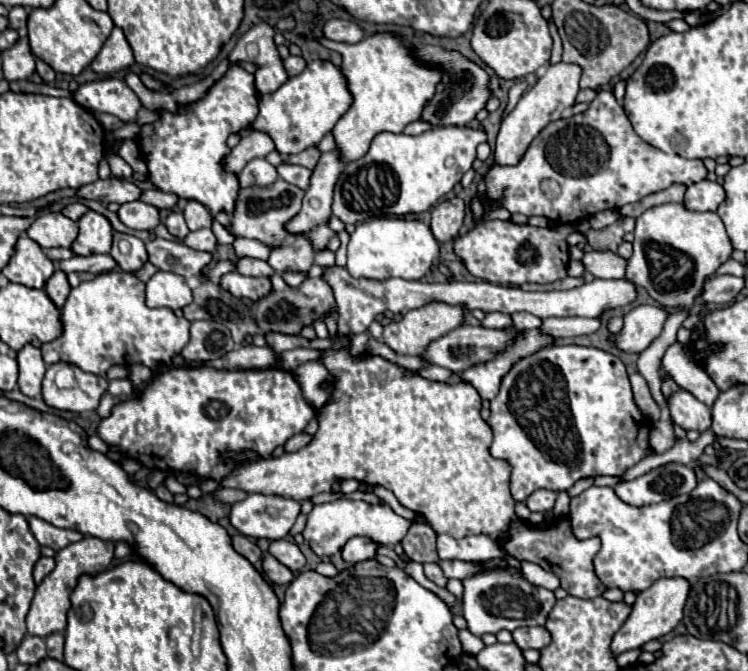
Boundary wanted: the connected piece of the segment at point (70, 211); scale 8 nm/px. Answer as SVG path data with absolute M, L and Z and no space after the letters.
M70 203L70 205L66 205L66 207L62 209L62 213L64 213L66 217L70 217L72 221L78 221L86 211L88 211L88 207L82 205L82 203Z

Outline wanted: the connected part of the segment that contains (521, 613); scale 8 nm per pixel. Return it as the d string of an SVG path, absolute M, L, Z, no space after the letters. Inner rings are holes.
M476 563L476 565L480 565L480 569L462 581L464 585L462 615L468 621L468 629L474 635L480 637L484 633L498 633L500 629L514 631L518 627L544 625L548 613L556 603L552 591L532 585L528 579L522 577L522 571L518 567L512 565L484 567L486 563Z

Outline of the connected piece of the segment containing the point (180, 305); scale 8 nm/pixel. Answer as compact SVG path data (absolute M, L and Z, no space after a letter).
M158 271L146 283L146 303L148 307L168 307L174 311L184 309L192 303L192 289L184 277Z

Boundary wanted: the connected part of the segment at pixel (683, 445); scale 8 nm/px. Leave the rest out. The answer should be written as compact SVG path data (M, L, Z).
M710 429L700 433L700 437L696 441L676 439L672 449L668 449L662 455L650 455L648 459L644 459L644 463L638 463L636 467L632 467L624 475L620 475L620 481L632 481L632 479L636 479L636 477L640 477L644 473L650 473L652 469L658 469L662 465L668 465L668 463L692 465L696 459L700 459L700 455L704 453L704 447L712 445L714 441L716 441L716 435Z

